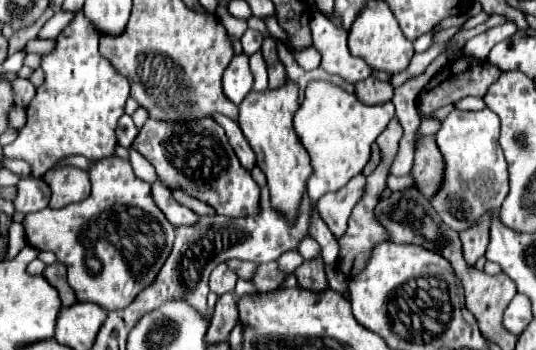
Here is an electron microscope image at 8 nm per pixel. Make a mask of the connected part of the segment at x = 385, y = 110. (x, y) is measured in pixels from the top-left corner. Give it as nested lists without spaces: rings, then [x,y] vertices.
[[[311,82],[305,90],[305,100],[295,114],[293,126],[311,156],[313,172],[307,180],[307,196],[311,200],[311,238],[319,242],[323,250],[325,264],[335,264],[339,254],[339,244],[327,224],[321,220],[317,210],[317,200],[327,194],[341,190],[353,176],[361,174],[371,156],[371,146],[389,120],[395,116],[395,108],[391,102],[367,106],[357,100],[355,94],[345,92],[343,88],[329,82]]]

